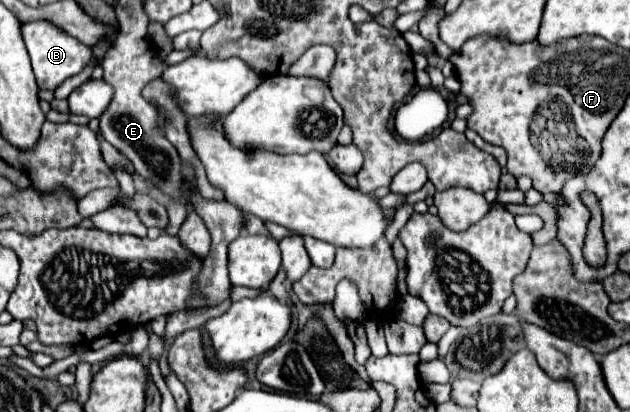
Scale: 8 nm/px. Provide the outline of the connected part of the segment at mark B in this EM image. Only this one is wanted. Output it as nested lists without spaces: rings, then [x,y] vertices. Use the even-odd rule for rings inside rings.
[[[26,22],[26,24],[22,24],[22,38],[26,42],[26,48],[28,48],[28,54],[32,60],[36,82],[42,90],[54,90],[66,78],[82,72],[82,68],[98,64],[98,58],[90,52],[90,46],[78,42],[74,36],[66,34],[62,28],[54,26],[52,22]]]

